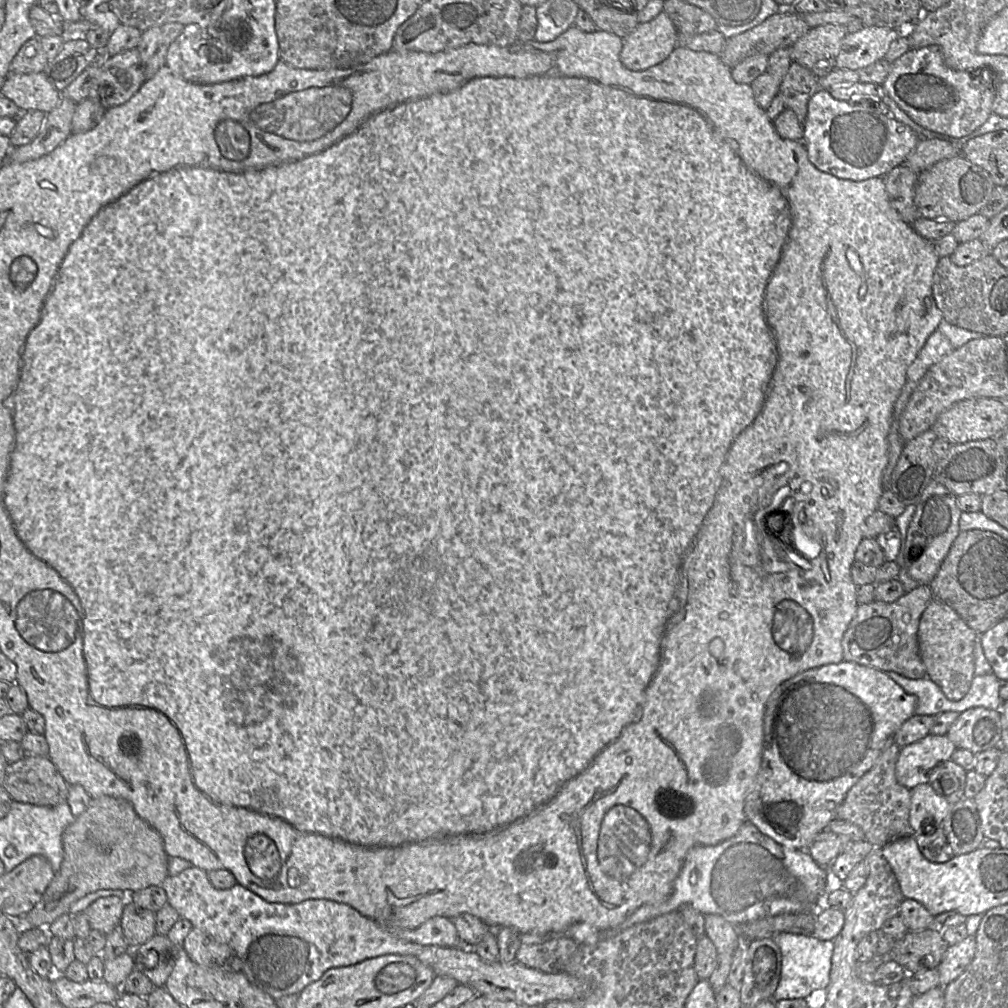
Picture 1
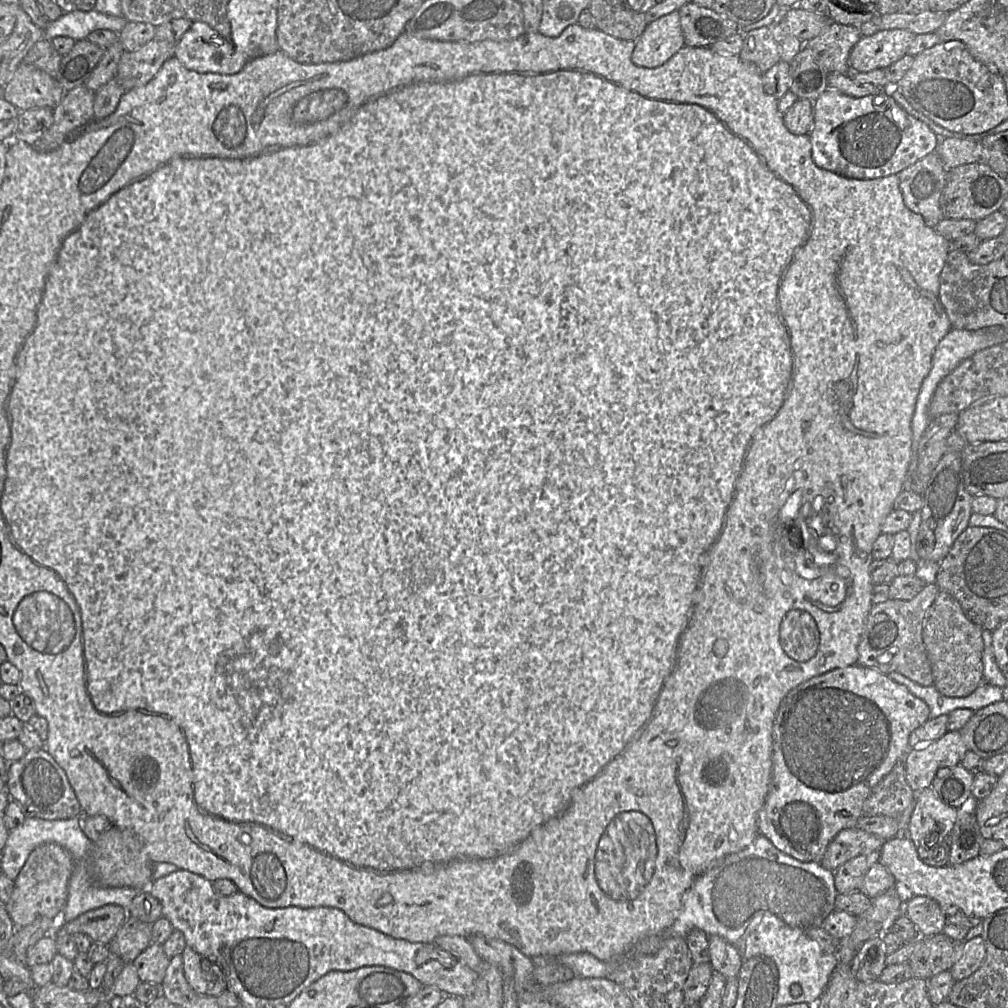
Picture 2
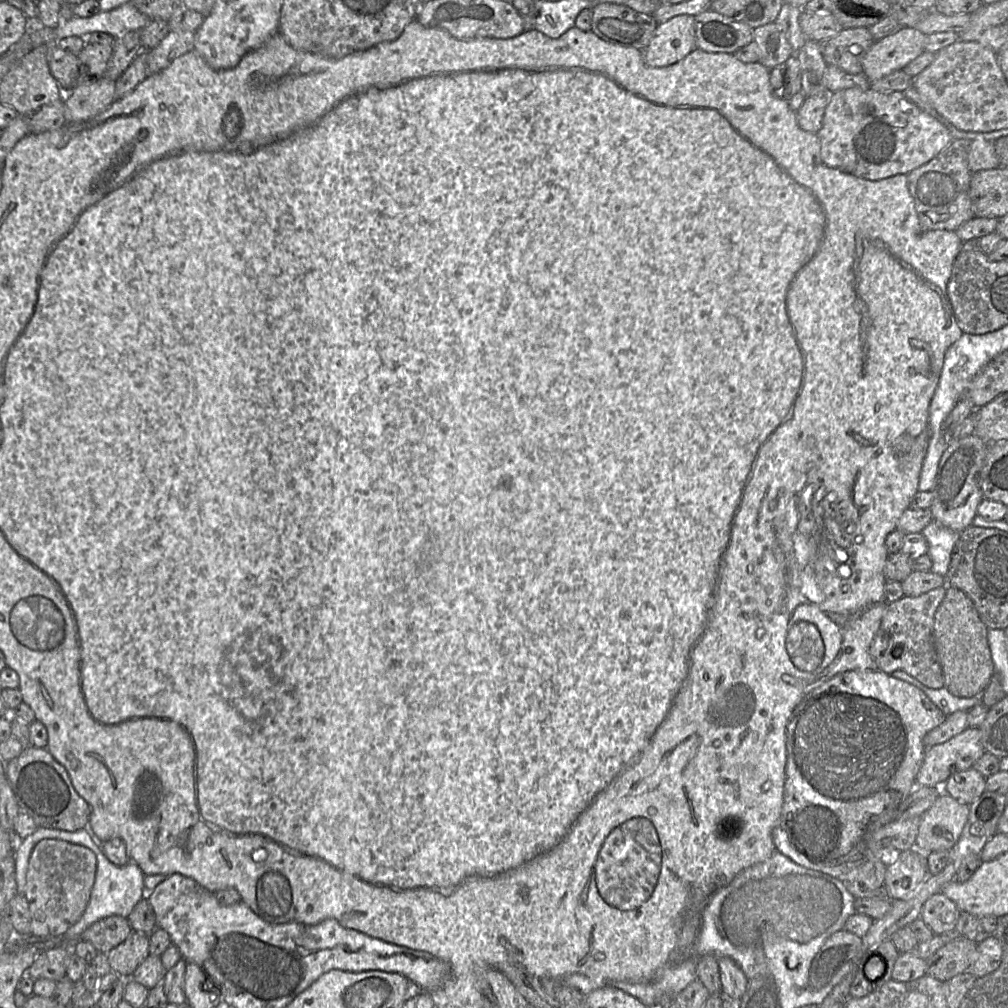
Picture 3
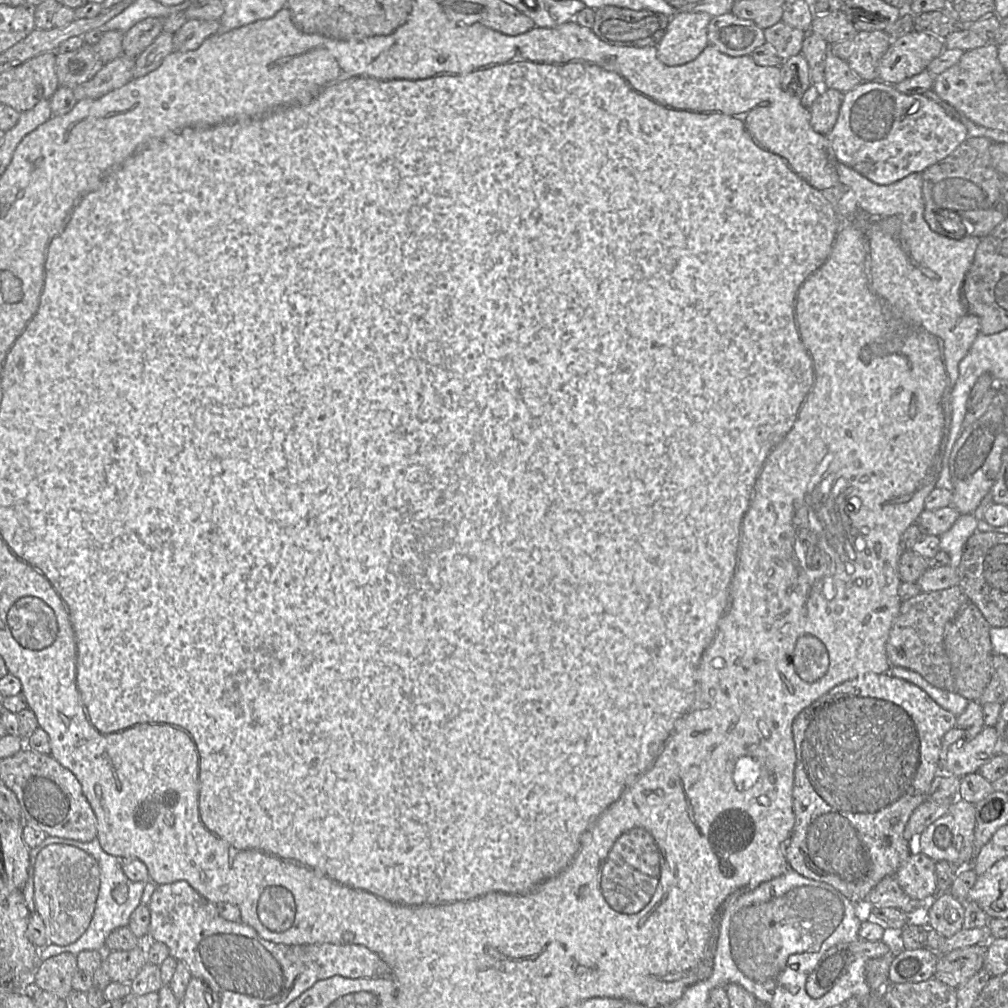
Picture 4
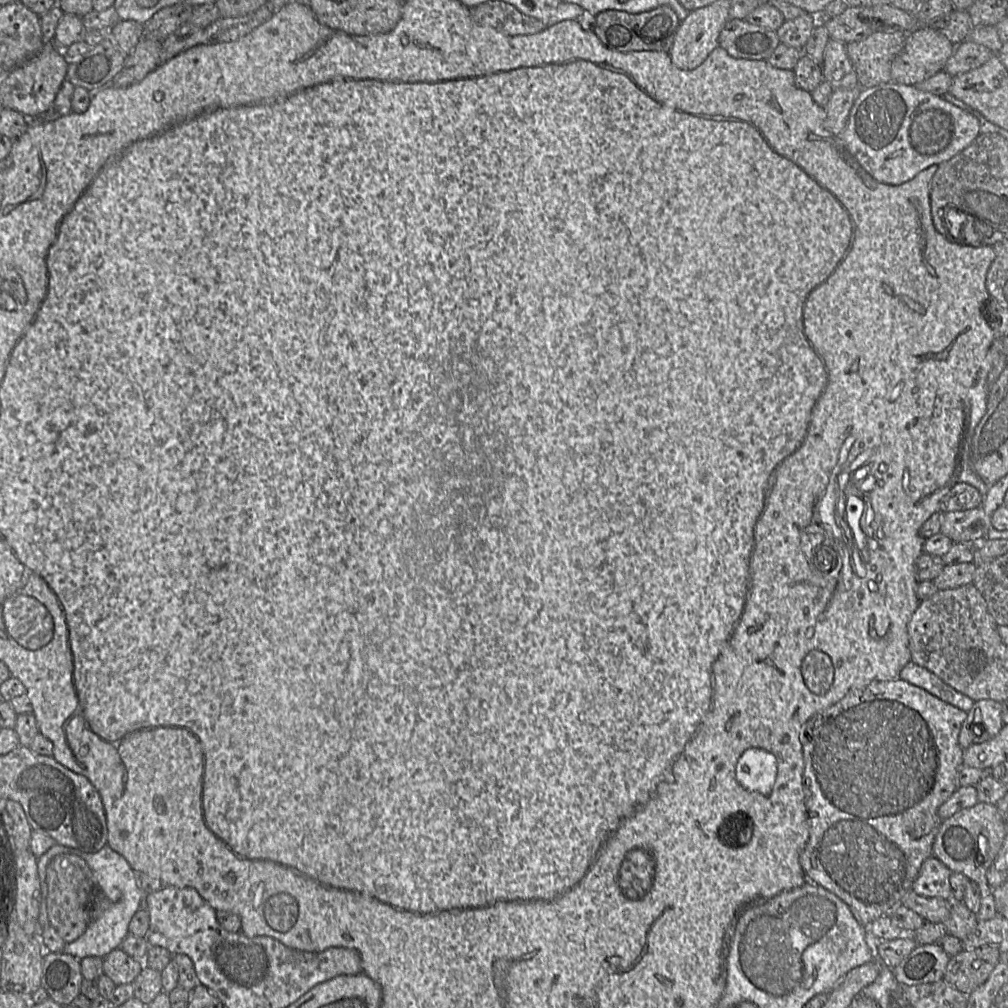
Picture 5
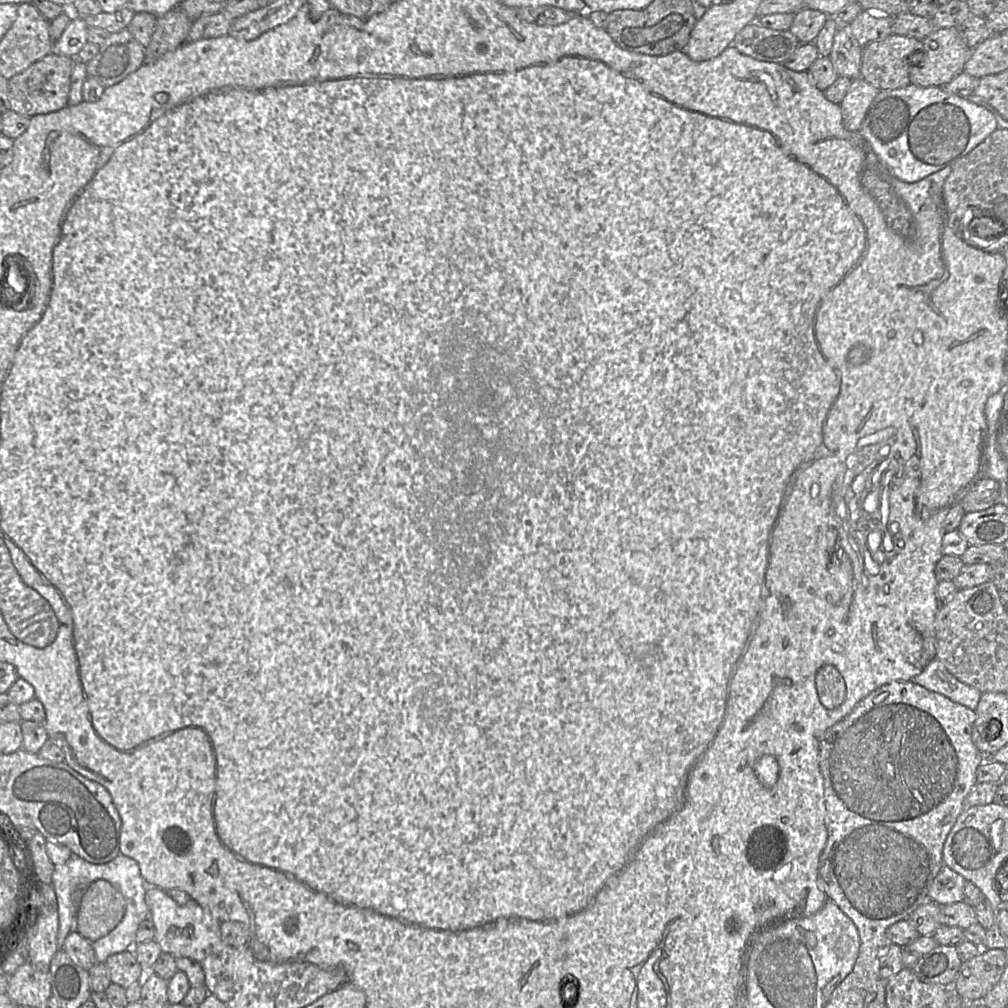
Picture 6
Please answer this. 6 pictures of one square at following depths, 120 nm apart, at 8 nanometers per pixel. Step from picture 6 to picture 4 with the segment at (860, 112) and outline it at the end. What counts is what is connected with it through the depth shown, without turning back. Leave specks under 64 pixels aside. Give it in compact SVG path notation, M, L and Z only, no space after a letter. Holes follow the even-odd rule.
M823 88L809 107L810 123L812 128L823 135L827 135L834 127L840 106L844 98L844 93L830 88Z

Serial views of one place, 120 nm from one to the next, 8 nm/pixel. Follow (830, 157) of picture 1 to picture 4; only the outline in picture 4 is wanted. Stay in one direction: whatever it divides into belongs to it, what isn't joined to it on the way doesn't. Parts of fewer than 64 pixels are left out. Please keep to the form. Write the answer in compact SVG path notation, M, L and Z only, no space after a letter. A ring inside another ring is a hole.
M880 80L862 82L845 92L837 121L826 135L834 158L879 185L889 185L911 173L922 173L947 157L968 137L966 127L923 94L907 95Z

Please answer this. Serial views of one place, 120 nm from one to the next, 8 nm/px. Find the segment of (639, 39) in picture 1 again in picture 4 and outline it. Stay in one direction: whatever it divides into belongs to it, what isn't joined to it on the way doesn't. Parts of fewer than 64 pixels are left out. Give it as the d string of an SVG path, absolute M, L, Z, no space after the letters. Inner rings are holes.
M676 12L656 46L658 59L667 66L694 60L709 44L707 33L711 18L705 12Z

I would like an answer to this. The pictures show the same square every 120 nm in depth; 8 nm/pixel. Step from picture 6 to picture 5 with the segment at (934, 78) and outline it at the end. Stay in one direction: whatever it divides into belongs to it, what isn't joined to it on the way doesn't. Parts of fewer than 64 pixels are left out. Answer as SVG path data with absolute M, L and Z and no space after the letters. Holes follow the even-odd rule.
M918 26L907 34L902 51L891 64L891 82L905 85L916 85L927 80L939 71L943 71L947 60L954 53L956 45L938 30Z

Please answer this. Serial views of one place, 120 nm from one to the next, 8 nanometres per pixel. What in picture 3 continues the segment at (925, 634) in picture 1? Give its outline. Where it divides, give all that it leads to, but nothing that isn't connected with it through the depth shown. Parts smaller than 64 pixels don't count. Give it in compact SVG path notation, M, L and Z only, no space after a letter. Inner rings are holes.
M947 586L945 597L934 615L933 642L944 675L944 687L956 697L971 698L981 695L995 673L987 639L988 629L970 598L961 590Z

